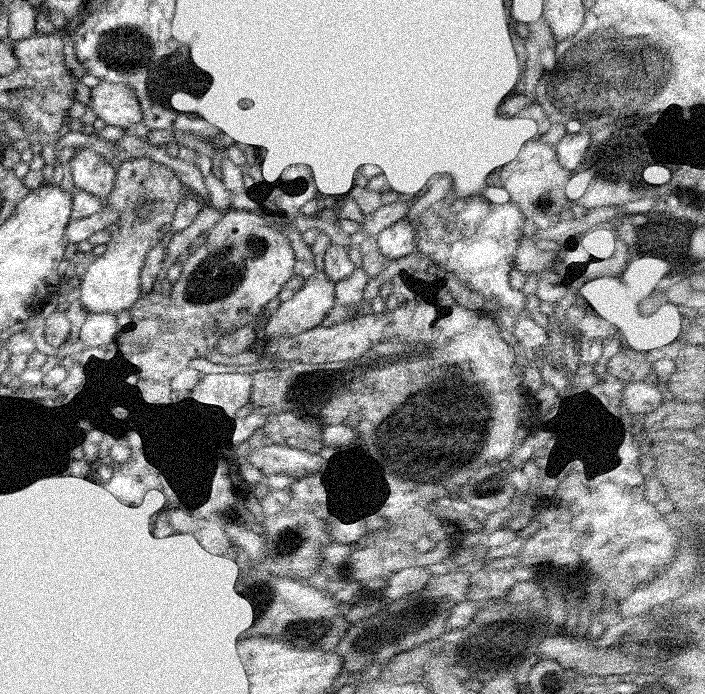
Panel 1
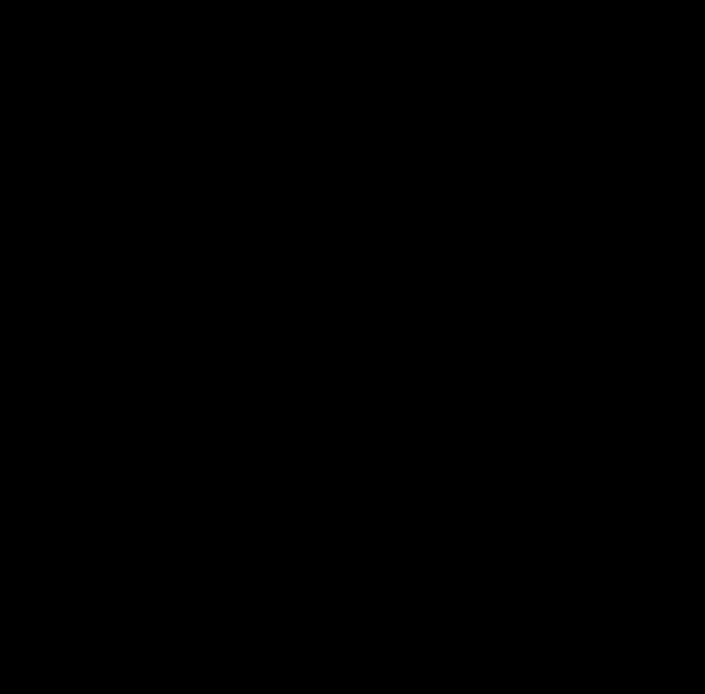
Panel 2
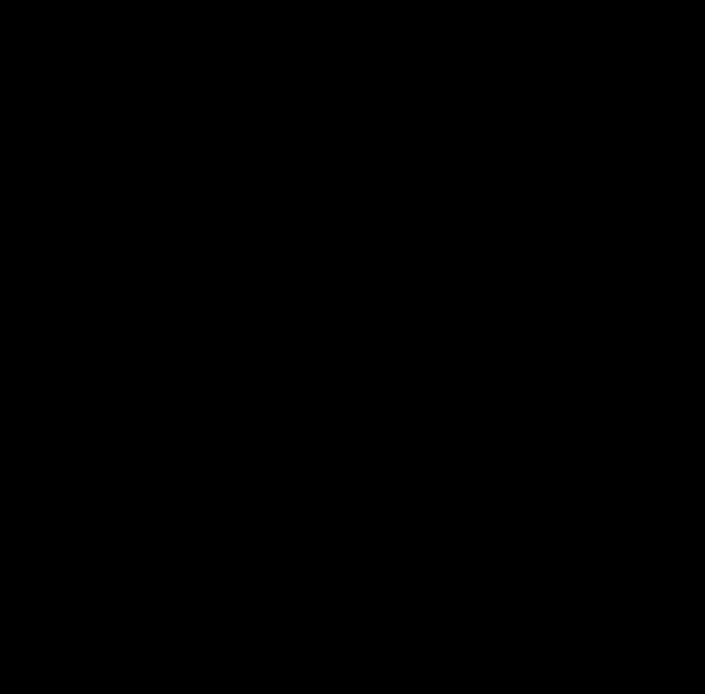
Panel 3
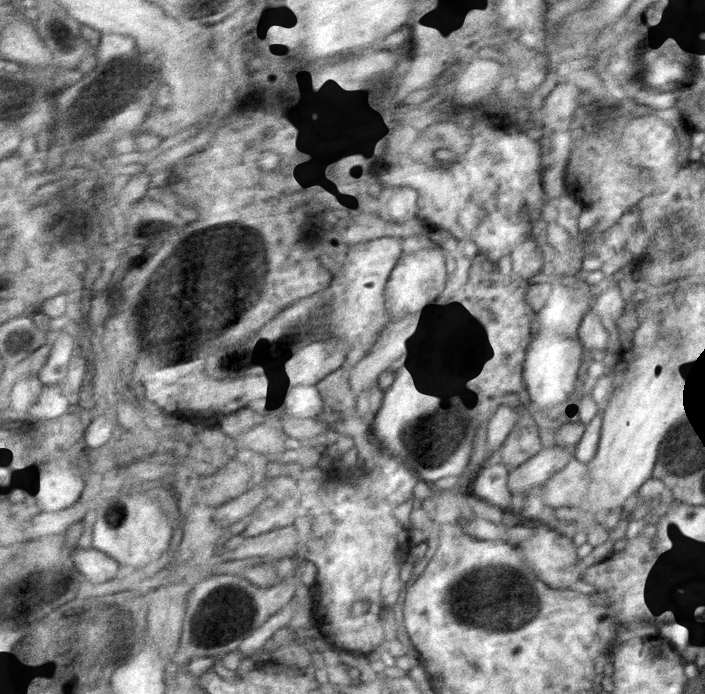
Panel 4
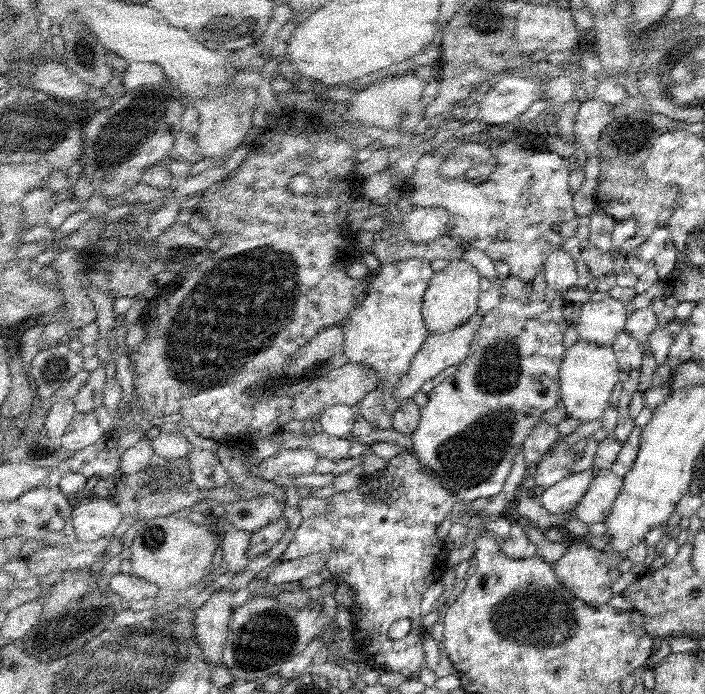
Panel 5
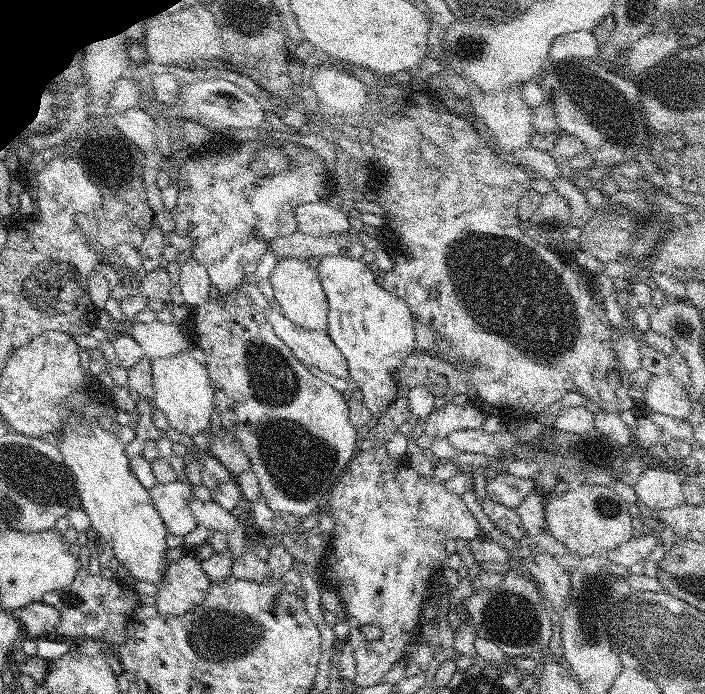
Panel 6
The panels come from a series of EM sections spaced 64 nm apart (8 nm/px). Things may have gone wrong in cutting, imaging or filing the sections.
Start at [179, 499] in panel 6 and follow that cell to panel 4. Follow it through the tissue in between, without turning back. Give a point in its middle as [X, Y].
[566, 489]

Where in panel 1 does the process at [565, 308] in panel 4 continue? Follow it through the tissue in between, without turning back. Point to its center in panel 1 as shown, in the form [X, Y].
[98, 330]

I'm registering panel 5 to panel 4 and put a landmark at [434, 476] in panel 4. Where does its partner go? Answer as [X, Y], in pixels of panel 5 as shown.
[471, 495]

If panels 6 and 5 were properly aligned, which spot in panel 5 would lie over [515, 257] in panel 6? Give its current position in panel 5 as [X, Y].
[221, 279]

